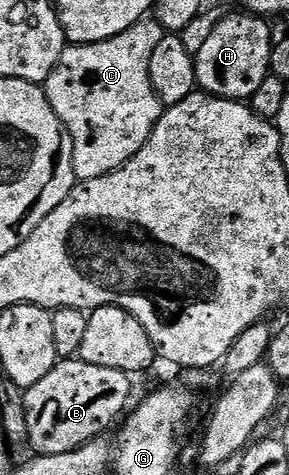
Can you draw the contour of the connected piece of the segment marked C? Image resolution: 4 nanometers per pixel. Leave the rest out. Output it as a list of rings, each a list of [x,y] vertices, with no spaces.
[[[147,16],[138,21],[132,28],[125,29],[119,36],[110,37],[106,41],[93,42],[90,45],[67,45],[66,51],[62,53],[60,60],[56,64],[56,68],[52,68],[52,72],[44,84],[46,99],[52,104],[56,116],[60,116],[60,120],[66,125],[66,132],[72,136],[72,144],[74,145],[74,176],[77,181],[96,180],[96,176],[108,176],[108,172],[116,172],[128,160],[132,160],[132,156],[136,156],[136,152],[140,152],[140,148],[144,148],[144,144],[150,138],[150,134],[153,132],[159,118],[161,118],[164,109],[162,102],[152,88],[152,76],[150,75],[152,52],[156,52],[157,45],[160,44],[164,37],[166,37],[166,33],[163,26],[152,16]]]

